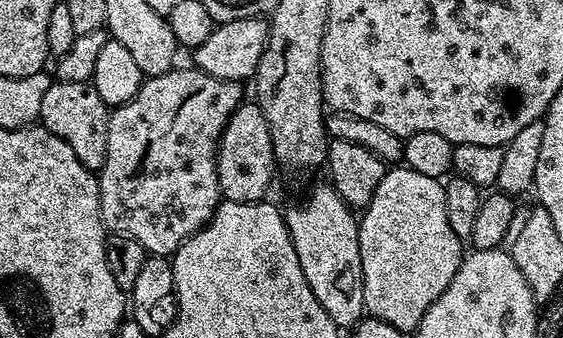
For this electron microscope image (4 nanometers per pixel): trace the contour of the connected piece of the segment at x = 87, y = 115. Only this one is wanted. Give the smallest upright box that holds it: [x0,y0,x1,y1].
[38,81,110,172]

